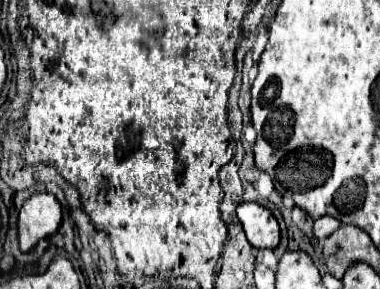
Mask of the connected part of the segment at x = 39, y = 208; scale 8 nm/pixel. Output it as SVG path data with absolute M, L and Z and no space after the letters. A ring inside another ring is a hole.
M47 191L31 195L23 203L17 221L17 239L21 251L31 251L39 239L57 231L59 223L61 223L61 205L57 197Z

